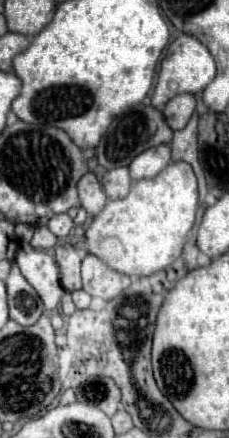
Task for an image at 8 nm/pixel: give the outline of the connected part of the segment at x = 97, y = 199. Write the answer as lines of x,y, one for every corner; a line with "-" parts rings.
88,171
82,175
78,181
78,195
80,195
80,205
88,211
88,215
96,215
108,201
98,177

